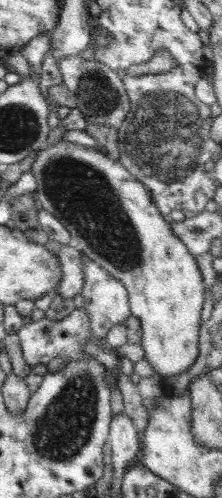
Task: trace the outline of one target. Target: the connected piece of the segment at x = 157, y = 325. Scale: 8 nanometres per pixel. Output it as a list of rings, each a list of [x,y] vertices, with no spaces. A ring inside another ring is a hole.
[[[62,139],[50,148],[40,149],[31,170],[36,178],[36,200],[66,227],[71,236],[71,246],[78,248],[84,256],[126,287],[131,315],[138,318],[142,327],[141,345],[146,353],[145,358],[156,373],[161,378],[167,378],[190,371],[199,352],[200,314],[206,286],[195,256],[174,234],[170,220],[162,217],[150,190],[130,174],[121,162],[114,161],[104,151],[84,148]]]

